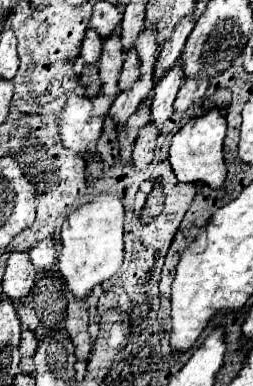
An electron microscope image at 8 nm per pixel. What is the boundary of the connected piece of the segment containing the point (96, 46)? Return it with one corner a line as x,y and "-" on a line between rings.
87,28
83,44
81,44
81,58
83,58
83,62
85,64
95,64
99,60
99,56
101,56
101,46
103,46
101,36
93,28

